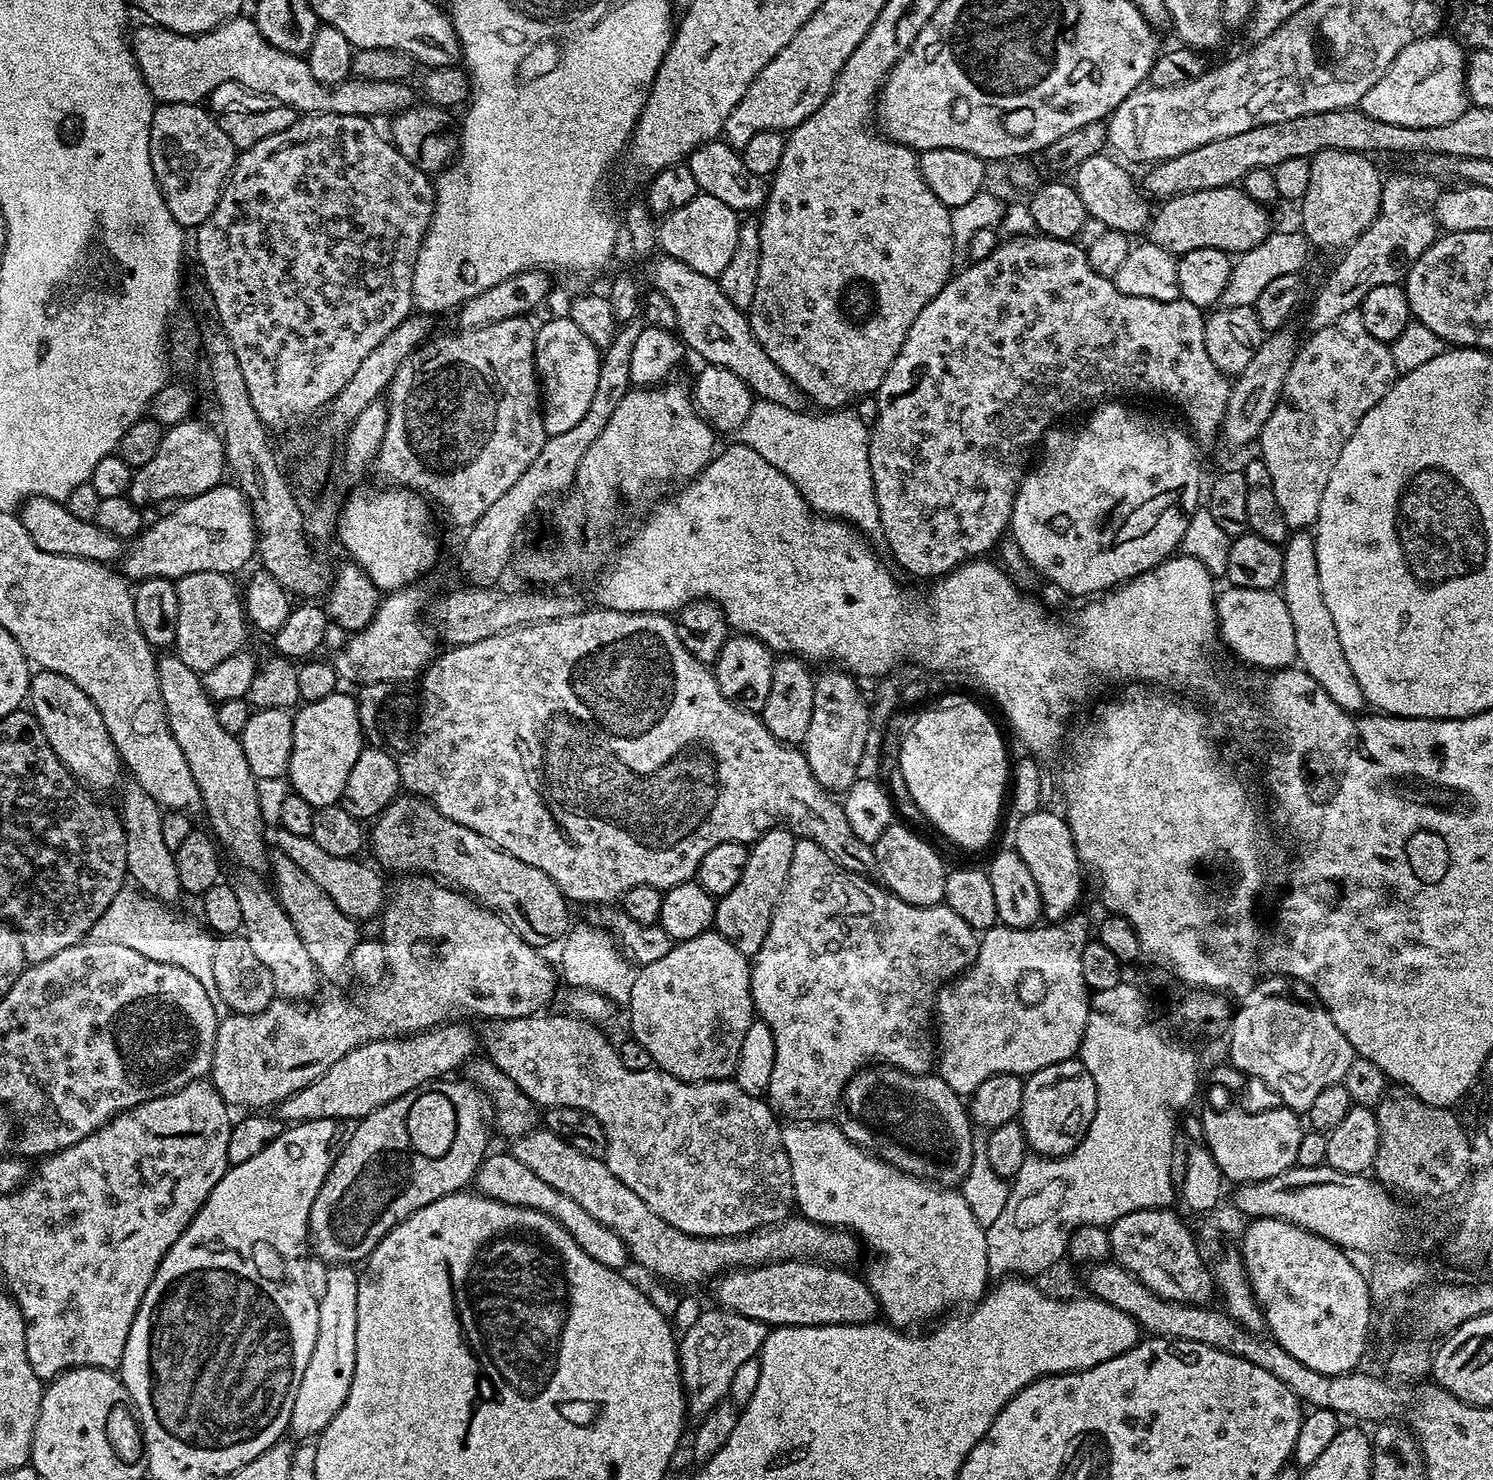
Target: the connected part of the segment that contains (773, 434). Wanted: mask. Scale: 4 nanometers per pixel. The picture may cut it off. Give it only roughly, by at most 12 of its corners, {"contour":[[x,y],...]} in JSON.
{"contour":[[753,401],[737,441],[813,511],[880,526],[869,427]]}

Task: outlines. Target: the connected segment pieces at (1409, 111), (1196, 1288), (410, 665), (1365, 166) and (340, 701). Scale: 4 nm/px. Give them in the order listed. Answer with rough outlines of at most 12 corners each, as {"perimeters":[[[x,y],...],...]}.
{"perimeters":[[[1435,34],[1398,53],[1360,111],[1446,126],[1470,106],[1465,45]],[[1168,1208],[1108,1228],[1115,1263],[1164,1300],[1207,1305],[1214,1281]],[[420,586],[331,657],[341,681],[415,681],[434,659]],[[1363,152],[1311,157],[1309,245],[1343,250],[1374,222],[1385,177]],[[355,695],[292,718],[286,777],[314,809],[339,804],[365,746]]]}

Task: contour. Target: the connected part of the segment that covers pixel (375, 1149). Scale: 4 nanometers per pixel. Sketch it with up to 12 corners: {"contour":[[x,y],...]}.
{"contour":[[429,1080],[353,1127],[308,1215],[352,1266],[467,1189],[486,1100]]}

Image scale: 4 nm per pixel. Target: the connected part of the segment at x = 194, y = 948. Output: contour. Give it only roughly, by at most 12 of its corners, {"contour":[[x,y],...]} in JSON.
{"contour":[[122,890],[91,939],[130,946],[202,982],[217,1021],[213,933],[199,919]]}

